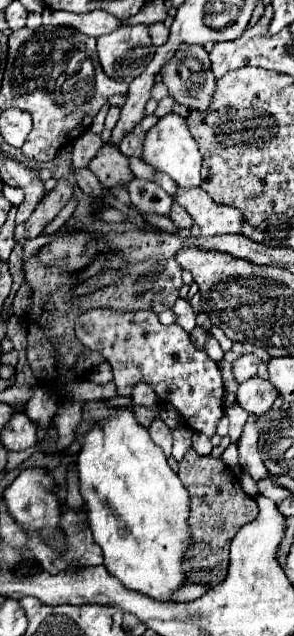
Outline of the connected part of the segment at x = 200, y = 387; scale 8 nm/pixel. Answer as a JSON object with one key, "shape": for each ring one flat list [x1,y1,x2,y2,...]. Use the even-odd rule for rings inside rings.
{"shape":[[93,309,77,319,75,335,89,349,99,351,111,365,117,395,131,397,133,387,145,381,155,389,163,405,171,405,179,411,185,427,207,437,215,435,217,423,225,415,221,371,205,351,193,345,189,333,179,325,165,327,151,311,115,313,109,309]]}

